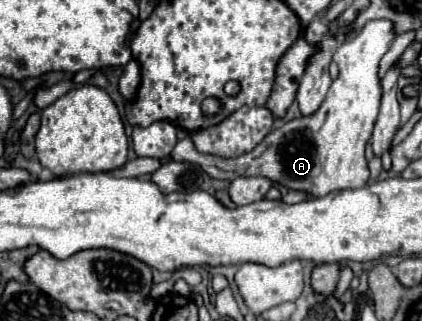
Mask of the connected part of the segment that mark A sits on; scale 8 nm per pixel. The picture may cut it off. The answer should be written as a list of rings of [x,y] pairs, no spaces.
[[[375,19],[367,21],[363,29],[357,31],[355,37],[347,39],[345,43],[339,45],[339,49],[333,55],[333,61],[339,65],[339,75],[331,83],[327,97],[319,111],[315,111],[309,117],[299,117],[283,127],[271,131],[251,153],[239,155],[239,157],[217,157],[217,155],[205,155],[195,149],[191,139],[181,139],[175,149],[171,151],[173,161],[187,161],[193,165],[199,165],[207,175],[213,179],[235,179],[239,175],[251,175],[251,177],[269,177],[275,183],[285,185],[287,189],[301,189],[307,191],[309,195],[323,197],[331,191],[339,189],[357,189],[363,187],[369,181],[369,169],[367,169],[367,159],[365,159],[365,145],[371,139],[371,131],[379,113],[379,103],[381,103],[381,79],[379,79],[379,61],[381,57],[389,51],[391,43],[395,39],[395,29],[389,19]]]

